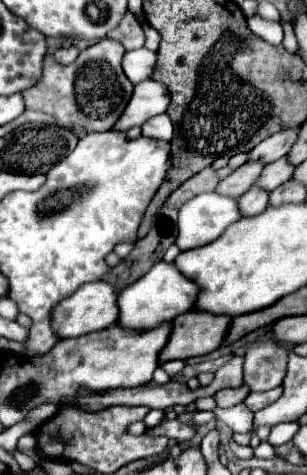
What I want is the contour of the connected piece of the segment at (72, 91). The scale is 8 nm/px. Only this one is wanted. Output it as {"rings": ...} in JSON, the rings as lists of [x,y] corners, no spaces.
{"rings":[[[102,39],[84,49],[72,65],[58,65],[50,55],[46,55],[42,81],[34,89],[26,89],[22,93],[26,109],[52,115],[58,125],[74,131],[110,131],[120,119],[120,99],[122,109],[126,109],[132,97],[132,83],[120,67],[124,53],[126,49],[122,49],[118,41]]]}

